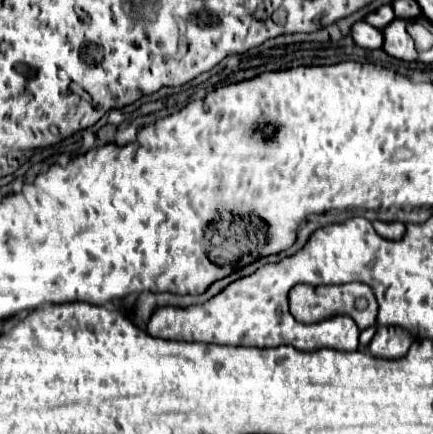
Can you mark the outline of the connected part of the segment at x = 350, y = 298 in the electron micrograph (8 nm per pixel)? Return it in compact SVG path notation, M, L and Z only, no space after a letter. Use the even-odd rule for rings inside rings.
M348 283L348 285L328 285L328 287L312 287L312 285L296 285L290 291L290 311L300 323L316 323L336 313L350 315L358 329L368 329L376 325L378 303L372 289L364 283Z

